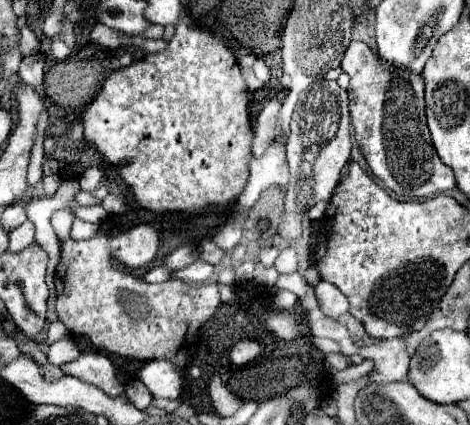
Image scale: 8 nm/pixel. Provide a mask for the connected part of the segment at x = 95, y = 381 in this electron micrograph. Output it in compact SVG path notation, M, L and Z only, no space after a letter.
M80 353L76 361L70 361L62 367L64 375L74 375L84 383L96 385L106 395L122 395L124 385L112 373L112 361L102 353Z

